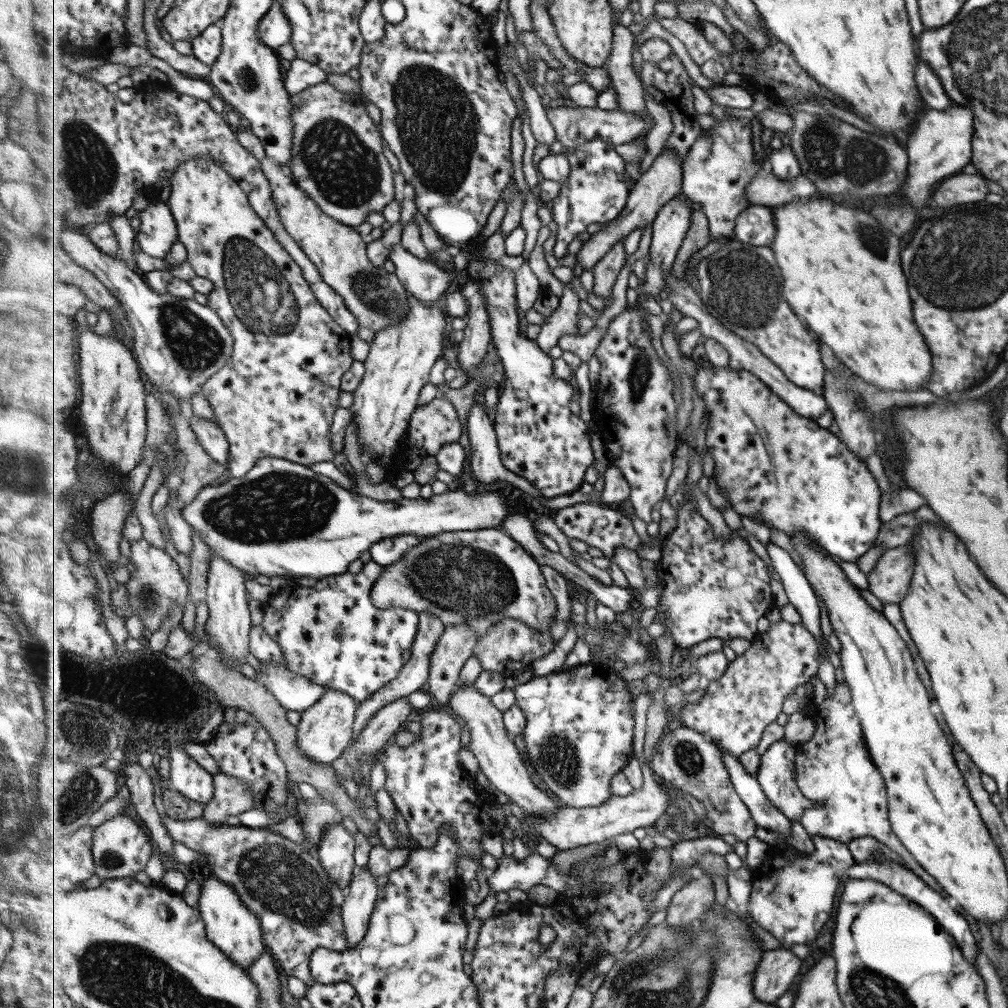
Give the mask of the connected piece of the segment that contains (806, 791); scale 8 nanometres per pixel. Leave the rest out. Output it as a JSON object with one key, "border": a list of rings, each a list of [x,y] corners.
{"border":[[[845,681],[835,682],[833,691],[830,695],[826,694],[820,705],[813,704],[808,708],[814,722],[814,733],[809,742],[795,745],[796,779],[803,796],[816,803],[816,806],[805,810],[801,824],[813,838],[835,839],[845,843],[859,837],[875,838],[896,852],[907,868],[934,891],[939,884],[913,860],[891,831],[883,778],[867,750],[868,746],[851,702],[848,684]]]}

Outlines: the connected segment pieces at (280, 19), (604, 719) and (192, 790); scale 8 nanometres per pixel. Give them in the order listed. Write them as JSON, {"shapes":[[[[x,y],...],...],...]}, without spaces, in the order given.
{"shapes":[[[[276,1],[270,12],[263,17],[260,26],[262,39],[274,49],[290,44],[294,35],[293,27],[282,8],[283,5]]],[[[588,662],[545,676],[532,676],[526,683],[515,687],[518,705],[526,712],[528,720],[522,735],[530,762],[547,788],[567,807],[597,807],[613,797],[613,777],[633,758],[635,706],[630,688],[618,673],[601,662]]],[[[169,746],[169,749],[172,765],[169,781],[172,788],[201,805],[211,802],[215,794],[213,774],[189,757],[183,748]]]]}

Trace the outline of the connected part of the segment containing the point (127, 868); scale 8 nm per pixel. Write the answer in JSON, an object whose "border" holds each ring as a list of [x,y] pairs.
{"border":[[[127,813],[119,814],[107,822],[95,828],[94,838],[94,861],[96,862],[96,874],[104,880],[122,879],[137,876],[139,872],[145,871],[153,854],[151,837],[145,831],[143,822],[133,820]]]}

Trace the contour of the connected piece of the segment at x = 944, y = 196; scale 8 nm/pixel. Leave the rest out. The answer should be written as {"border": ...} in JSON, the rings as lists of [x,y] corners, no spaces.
{"border":[[[963,172],[951,174],[937,186],[931,198],[940,207],[979,202],[989,193],[985,179],[981,175],[969,175]]]}

